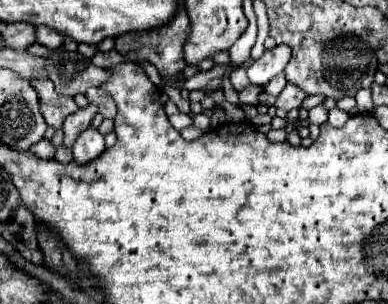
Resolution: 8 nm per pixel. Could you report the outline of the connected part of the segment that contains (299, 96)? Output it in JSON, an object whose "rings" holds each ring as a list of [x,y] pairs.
{"rings":[[[286,84],[284,90],[278,94],[278,98],[274,102],[274,108],[284,108],[288,112],[292,108],[300,108],[304,98],[306,98],[306,94],[300,88],[296,88],[294,84]]]}

